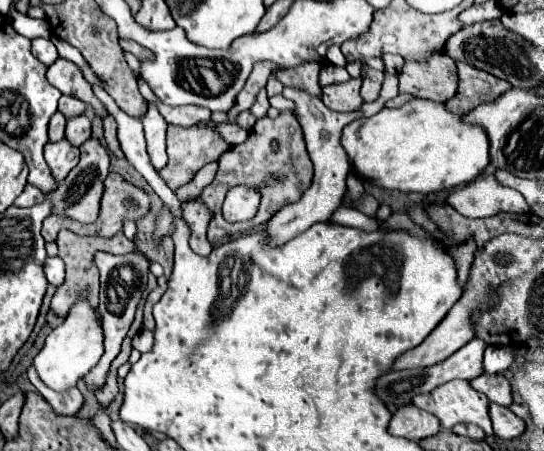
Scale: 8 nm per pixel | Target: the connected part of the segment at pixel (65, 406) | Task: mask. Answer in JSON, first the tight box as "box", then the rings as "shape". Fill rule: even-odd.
{"box":[27,367,83,415],"shape":[[[33,367],[27,369],[27,375],[29,375],[29,381],[47,399],[47,403],[53,407],[55,413],[59,413],[59,415],[77,415],[79,409],[83,407],[83,395],[81,395],[81,391],[77,387],[73,387],[73,389],[69,389],[65,393],[55,393],[55,391],[51,391],[49,387],[45,387],[39,381],[39,377],[37,377]]]}

